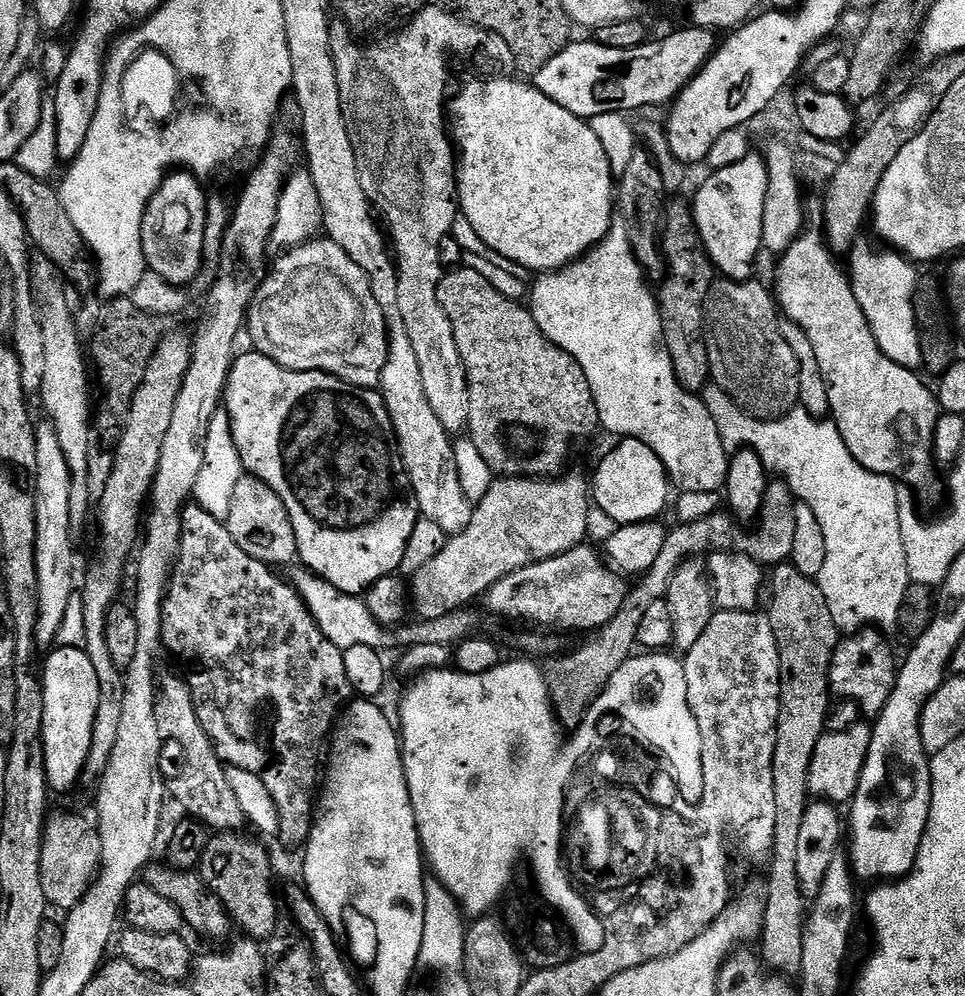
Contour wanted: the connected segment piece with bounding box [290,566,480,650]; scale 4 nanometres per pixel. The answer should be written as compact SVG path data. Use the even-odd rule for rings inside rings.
M303 566L293 567L292 570L292 576L290 575L292 587L304 600L304 604L318 622L322 632L326 634L326 638L330 638L330 642L334 642L334 646L338 646L342 650L354 646L368 646L377 650L385 650L384 648L392 648L395 644L400 647L400 650L407 650L415 644L455 646L477 635L479 628L476 627L480 622L474 613L468 612L472 610L451 612L437 620L420 620L413 628L400 626L395 631L389 630L376 621L374 614L370 614L367 603L360 596L351 596L338 590L338 586L330 586L330 582L326 582L320 576L315 576L313 572Z

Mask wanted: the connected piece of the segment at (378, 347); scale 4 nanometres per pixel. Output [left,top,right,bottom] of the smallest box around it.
[246,238,388,389]

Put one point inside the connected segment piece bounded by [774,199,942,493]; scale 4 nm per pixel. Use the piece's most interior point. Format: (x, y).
(887, 416)

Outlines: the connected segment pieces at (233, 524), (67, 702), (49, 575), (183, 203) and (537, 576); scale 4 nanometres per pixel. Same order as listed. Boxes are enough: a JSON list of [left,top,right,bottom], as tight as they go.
[[226,474,297,566],[42,646,98,793],[34,422,76,650],[142,170,209,286],[483,543,629,634]]

